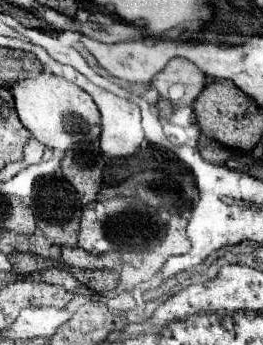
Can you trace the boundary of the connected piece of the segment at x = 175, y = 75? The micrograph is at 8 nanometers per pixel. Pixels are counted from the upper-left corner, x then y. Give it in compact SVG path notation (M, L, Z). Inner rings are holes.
M171 59L161 73L157 73L151 81L151 85L159 91L163 99L169 99L175 107L191 105L195 97L205 87L205 75L187 59ZM179 87L181 95L173 95L171 91Z

